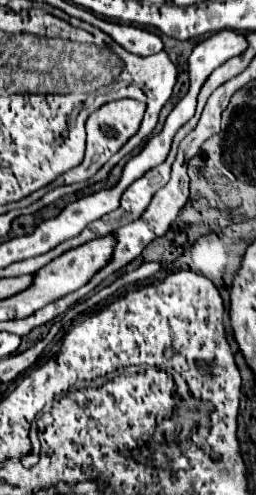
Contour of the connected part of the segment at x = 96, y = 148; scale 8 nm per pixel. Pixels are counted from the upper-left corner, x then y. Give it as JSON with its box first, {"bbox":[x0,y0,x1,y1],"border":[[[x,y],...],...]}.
{"bbox":[29,99,145,203],"border":[[[117,99],[117,101],[111,101],[111,103],[105,103],[103,107],[99,107],[99,111],[91,113],[91,117],[87,119],[87,153],[85,153],[85,159],[81,165],[77,165],[75,169],[63,173],[61,177],[57,177],[49,189],[39,189],[35,193],[29,195],[31,203],[35,203],[37,199],[41,199],[45,193],[49,193],[51,189],[59,187],[59,185],[71,185],[71,183],[79,183],[79,181],[87,181],[89,177],[93,177],[107,161],[111,155],[115,155],[121,145],[133,137],[141,125],[141,119],[143,119],[143,113],[145,113],[145,103],[141,101],[133,101],[133,99]]]}

